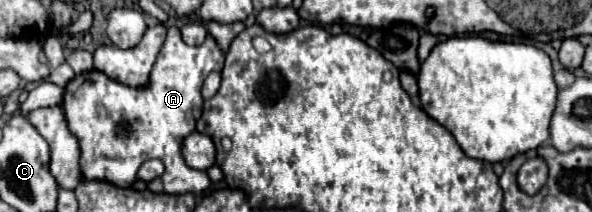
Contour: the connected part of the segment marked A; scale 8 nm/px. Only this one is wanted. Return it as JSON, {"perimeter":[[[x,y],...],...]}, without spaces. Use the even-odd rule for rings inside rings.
{"perimeter":[[[171,26],[151,70],[149,84],[131,88],[97,70],[75,76],[65,86],[61,108],[69,132],[79,142],[79,166],[83,176],[87,180],[105,180],[119,188],[129,188],[137,178],[139,166],[149,158],[159,158],[165,164],[165,172],[159,178],[161,190],[157,190],[155,180],[151,184],[153,192],[201,194],[207,190],[211,184],[207,172],[193,170],[185,164],[181,144],[195,130],[195,122],[203,110],[203,80],[209,72],[221,70],[223,60],[225,56],[211,36],[207,36],[201,46],[187,46],[181,40],[179,28]]]}

